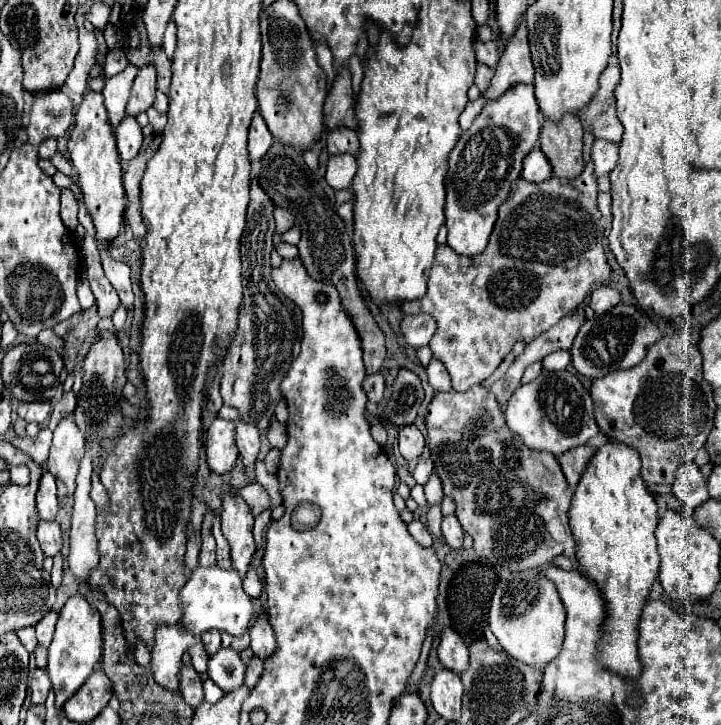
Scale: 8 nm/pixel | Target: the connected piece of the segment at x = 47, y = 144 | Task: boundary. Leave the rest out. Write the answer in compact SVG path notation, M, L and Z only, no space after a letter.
M48 138L48 140L44 140L44 142L40 144L40 148L38 148L38 156L48 160L48 158L54 156L56 150L58 150L58 142L56 142L56 138Z

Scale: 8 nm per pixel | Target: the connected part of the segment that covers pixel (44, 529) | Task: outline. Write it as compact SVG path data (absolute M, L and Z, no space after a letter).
M42 520L38 524L38 542L46 556L56 556L62 550L62 528L58 522Z

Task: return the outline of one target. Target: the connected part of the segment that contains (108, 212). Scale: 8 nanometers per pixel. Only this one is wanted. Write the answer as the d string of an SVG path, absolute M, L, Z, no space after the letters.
M88 90L78 106L74 116L74 126L68 138L68 152L70 162L80 176L80 190L84 196L84 204L90 210L90 216L96 226L96 238L110 242L122 230L124 224L124 210L126 210L126 194L122 188L122 166L116 150L114 130L110 126L104 96L100 92Z

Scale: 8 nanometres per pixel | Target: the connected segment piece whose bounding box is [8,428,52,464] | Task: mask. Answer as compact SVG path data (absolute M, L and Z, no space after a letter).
M44 428L38 436L38 440L30 440L30 438L20 438L20 436L12 436L8 440L10 444L14 444L16 448L24 450L28 456L32 456L34 462L42 464L48 456L48 450L50 450L50 442L52 442L52 432L48 428Z

